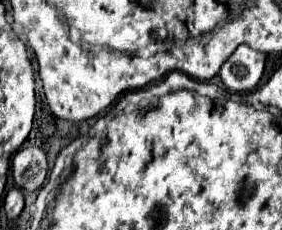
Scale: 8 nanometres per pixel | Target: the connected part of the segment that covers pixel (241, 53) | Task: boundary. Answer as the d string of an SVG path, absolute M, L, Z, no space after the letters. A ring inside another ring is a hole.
M239 45L221 67L223 85L233 93L253 91L263 75L265 59L265 53L251 49L249 45Z

